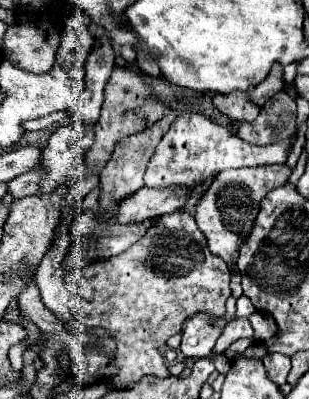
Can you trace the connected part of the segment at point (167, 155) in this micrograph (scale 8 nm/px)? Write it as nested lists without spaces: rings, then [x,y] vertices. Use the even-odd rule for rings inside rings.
[[[197,112],[181,114],[163,136],[163,142],[157,146],[155,154],[149,160],[145,184],[151,188],[169,188],[183,186],[189,192],[207,176],[217,174],[227,168],[243,168],[243,166],[261,166],[261,164],[285,164],[289,142],[279,142],[271,146],[253,146],[233,136],[227,128],[211,122],[207,116]]]

